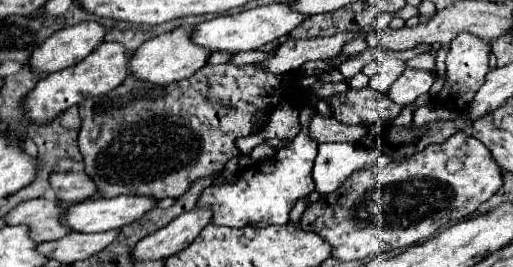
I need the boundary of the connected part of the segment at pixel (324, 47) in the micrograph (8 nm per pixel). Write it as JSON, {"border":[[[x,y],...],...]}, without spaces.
{"border":[[[335,34],[329,38],[313,38],[313,40],[285,40],[279,44],[277,54],[263,62],[269,72],[285,74],[299,70],[305,62],[313,60],[333,60],[339,58],[343,52],[343,46],[351,40],[355,40],[359,34]]]}

